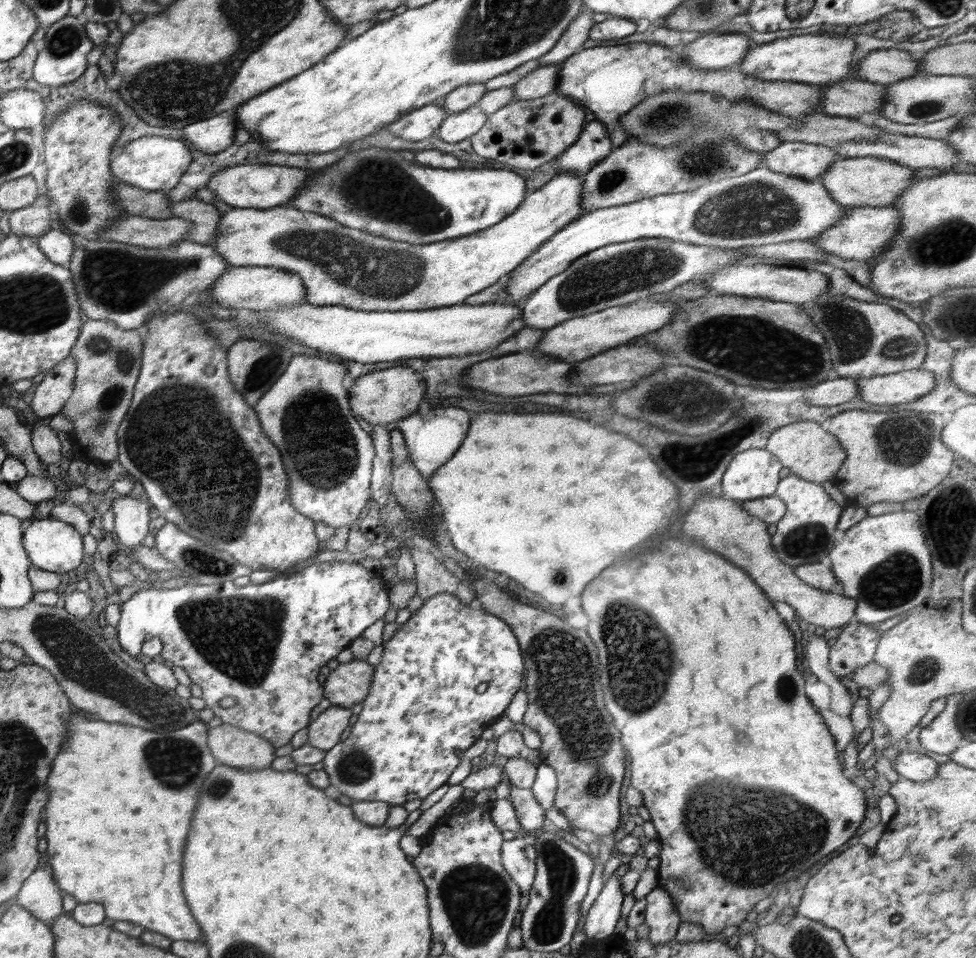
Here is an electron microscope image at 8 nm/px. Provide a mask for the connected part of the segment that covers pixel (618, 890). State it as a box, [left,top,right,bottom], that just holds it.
[583,873,625,940]

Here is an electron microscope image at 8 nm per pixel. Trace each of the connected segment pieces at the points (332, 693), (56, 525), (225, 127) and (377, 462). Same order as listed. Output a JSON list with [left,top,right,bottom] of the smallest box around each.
[[324,660,374,708],[24,517,82,574],[182,111,237,153],[371,426,393,507]]

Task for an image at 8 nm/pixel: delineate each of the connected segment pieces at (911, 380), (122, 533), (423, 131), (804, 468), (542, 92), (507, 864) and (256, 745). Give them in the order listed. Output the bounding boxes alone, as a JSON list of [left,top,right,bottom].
[[856,369,936,404],[112,496,152,548],[387,102,448,140],[765,421,847,484],[511,64,560,101],[501,837,536,895],[207,723,275,770]]

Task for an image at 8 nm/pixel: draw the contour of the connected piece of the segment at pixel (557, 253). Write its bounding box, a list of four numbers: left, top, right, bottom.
[505,166,848,305]

